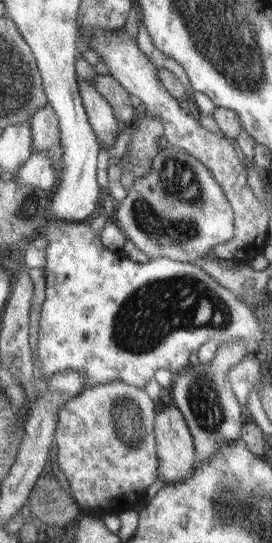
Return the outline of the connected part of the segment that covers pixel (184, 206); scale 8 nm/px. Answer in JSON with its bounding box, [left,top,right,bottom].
[113,145,235,263]

